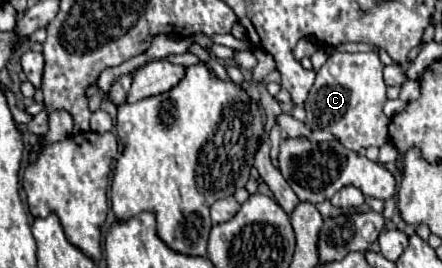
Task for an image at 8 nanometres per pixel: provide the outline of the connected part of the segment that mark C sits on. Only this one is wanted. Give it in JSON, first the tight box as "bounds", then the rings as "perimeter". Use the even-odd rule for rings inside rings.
{"bounds":[305,51,389,149],"perimeter":[[[333,51],[327,63],[317,71],[315,83],[305,101],[305,125],[311,131],[325,129],[335,135],[335,139],[347,149],[361,147],[381,147],[389,141],[389,119],[383,113],[387,101],[383,83],[383,65],[375,51],[369,53],[341,53]]]}

